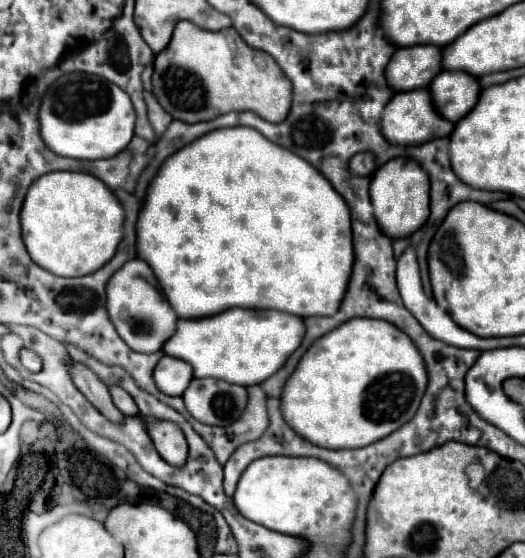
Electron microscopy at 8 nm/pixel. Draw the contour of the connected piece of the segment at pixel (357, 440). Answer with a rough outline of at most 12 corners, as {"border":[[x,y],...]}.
{"border":[[383,319],[317,339],[283,391],[303,439],[357,449],[417,413],[427,369]]}

